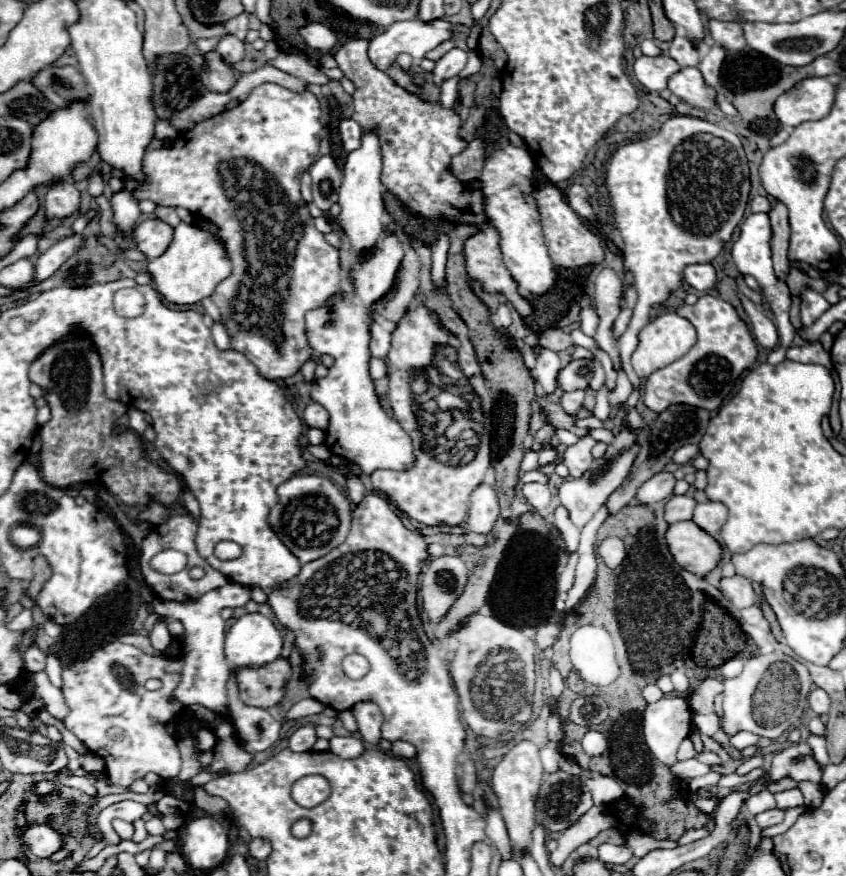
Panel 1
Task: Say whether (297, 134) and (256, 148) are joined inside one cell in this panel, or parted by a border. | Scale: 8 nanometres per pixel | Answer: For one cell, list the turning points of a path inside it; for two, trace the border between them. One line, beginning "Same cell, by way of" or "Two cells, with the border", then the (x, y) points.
Same cell, by way of (278, 144)

